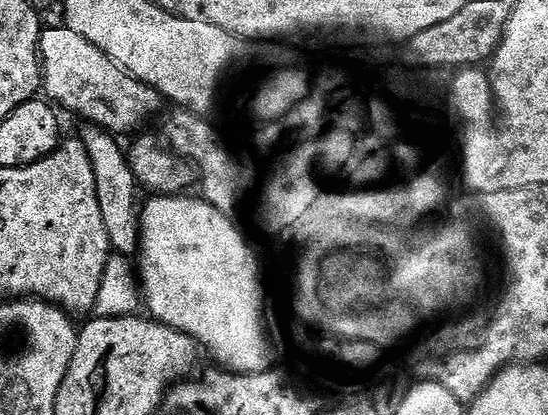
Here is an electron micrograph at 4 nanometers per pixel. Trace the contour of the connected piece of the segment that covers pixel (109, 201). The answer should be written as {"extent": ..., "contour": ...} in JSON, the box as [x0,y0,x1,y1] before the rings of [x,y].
{"extent":[80,124,138,255],"contour":[[[86,124],[81,127],[80,141],[86,148],[86,156],[90,161],[90,168],[94,173],[94,199],[98,201],[98,211],[102,217],[102,224],[110,238],[111,247],[122,254],[133,255],[138,242],[136,226],[132,224],[132,210],[134,208],[134,190],[136,191],[133,174],[129,171],[124,150],[117,146],[115,139],[101,126]]]}

